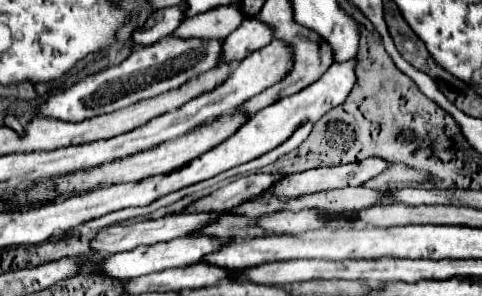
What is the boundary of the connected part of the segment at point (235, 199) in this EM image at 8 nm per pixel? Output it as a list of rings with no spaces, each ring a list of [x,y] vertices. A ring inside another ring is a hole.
[[[249,174],[241,176],[235,182],[211,192],[209,196],[203,196],[195,202],[191,202],[185,210],[189,214],[195,214],[199,210],[203,212],[227,212],[235,206],[243,204],[247,198],[259,196],[261,192],[269,190],[277,180],[281,180],[281,174]]]

